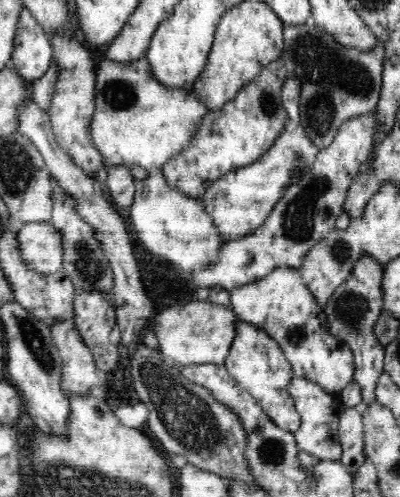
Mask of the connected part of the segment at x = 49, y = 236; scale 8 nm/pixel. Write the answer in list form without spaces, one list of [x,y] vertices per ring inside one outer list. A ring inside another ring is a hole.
[[[51,221],[17,225],[18,248],[27,269],[49,275],[62,267],[61,235]]]

